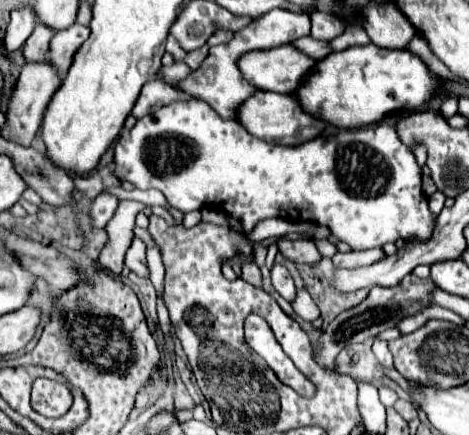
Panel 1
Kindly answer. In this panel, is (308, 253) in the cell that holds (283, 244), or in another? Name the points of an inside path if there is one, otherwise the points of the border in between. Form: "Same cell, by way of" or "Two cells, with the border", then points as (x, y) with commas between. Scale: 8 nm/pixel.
Same cell, by way of (289, 250)

